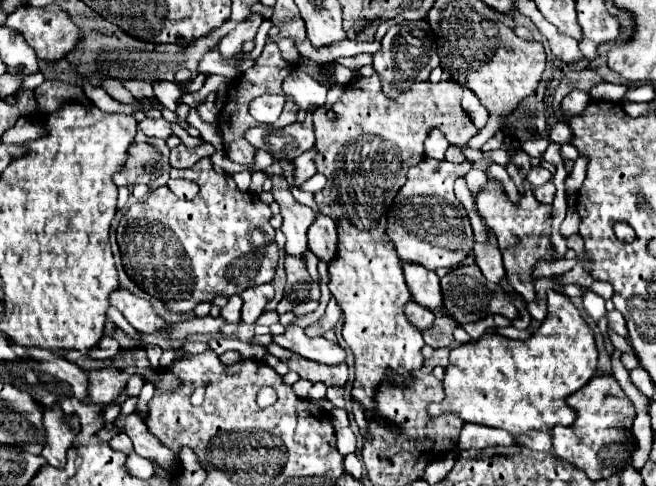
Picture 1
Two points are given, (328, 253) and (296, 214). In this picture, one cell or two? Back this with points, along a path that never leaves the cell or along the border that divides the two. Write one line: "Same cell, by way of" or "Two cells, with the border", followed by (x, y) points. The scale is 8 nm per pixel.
Two cells, with the border (310, 251), (308, 247), (308, 231), (309, 228), (313, 225), (313, 222), (315, 221), (316, 213)

